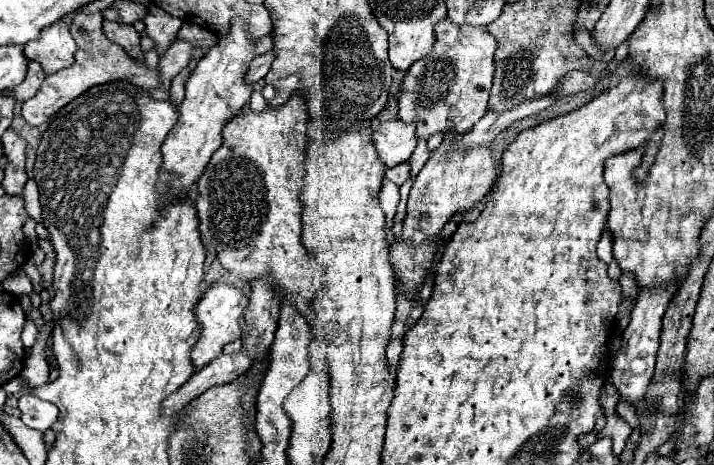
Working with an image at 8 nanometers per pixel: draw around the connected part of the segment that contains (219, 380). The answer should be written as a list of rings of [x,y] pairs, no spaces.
[[[242,351],[234,355],[220,355],[214,361],[210,361],[206,367],[202,367],[198,373],[194,373],[176,393],[172,393],[162,403],[162,415],[172,417],[178,411],[182,411],[194,397],[208,391],[212,385],[226,385],[228,381],[234,381],[240,377],[240,373],[246,373],[250,369],[250,357]]]

